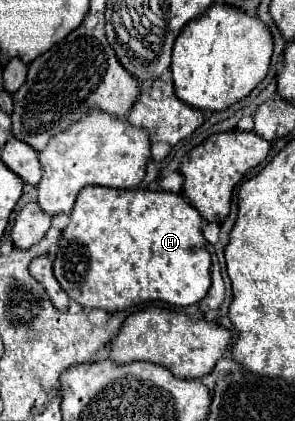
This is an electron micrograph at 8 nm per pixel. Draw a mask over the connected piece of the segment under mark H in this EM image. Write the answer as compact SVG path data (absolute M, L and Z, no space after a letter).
M86 186L79 192L74 210L70 212L70 224L60 236L54 276L64 292L84 308L118 312L150 300L162 300L174 306L196 304L210 288L210 252L202 224L200 212L182 194L146 188L118 190Z

